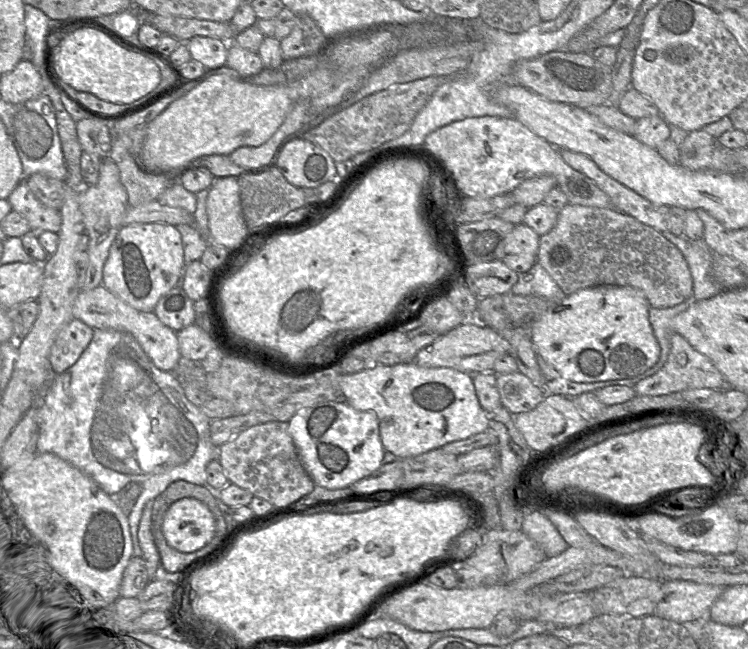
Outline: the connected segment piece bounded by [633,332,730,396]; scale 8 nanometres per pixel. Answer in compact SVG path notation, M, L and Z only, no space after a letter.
M673 332L670 337L670 350L663 367L654 375L639 381L634 387L637 396L659 396L686 389L711 388L724 390L730 388L715 365L703 354L695 350L680 334Z

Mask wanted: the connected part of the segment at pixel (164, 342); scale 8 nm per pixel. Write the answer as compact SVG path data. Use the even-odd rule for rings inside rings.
M103 285L79 292L73 305L73 318L94 329L114 329L131 334L152 363L163 371L172 371L181 358L175 330L162 323L153 311L144 312L134 308Z

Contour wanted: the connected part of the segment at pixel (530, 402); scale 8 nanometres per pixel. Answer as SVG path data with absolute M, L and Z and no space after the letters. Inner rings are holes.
M519 371L510 374L497 374L497 388L501 405L511 414L519 414L533 410L545 398L543 388L535 386L527 376Z

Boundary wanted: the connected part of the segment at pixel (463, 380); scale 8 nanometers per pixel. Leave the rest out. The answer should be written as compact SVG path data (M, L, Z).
M413 362L401 363L392 366L368 365L365 369L359 372L338 376L338 385L345 397L345 402L348 403L352 408L359 411L373 411L376 413L379 422L379 435L382 445L386 452L391 452L397 457L397 459L415 457L431 450L441 448L448 443L464 440L472 435L485 431L489 425L489 414L482 409L478 402L472 376L468 373L452 368L420 367Z

